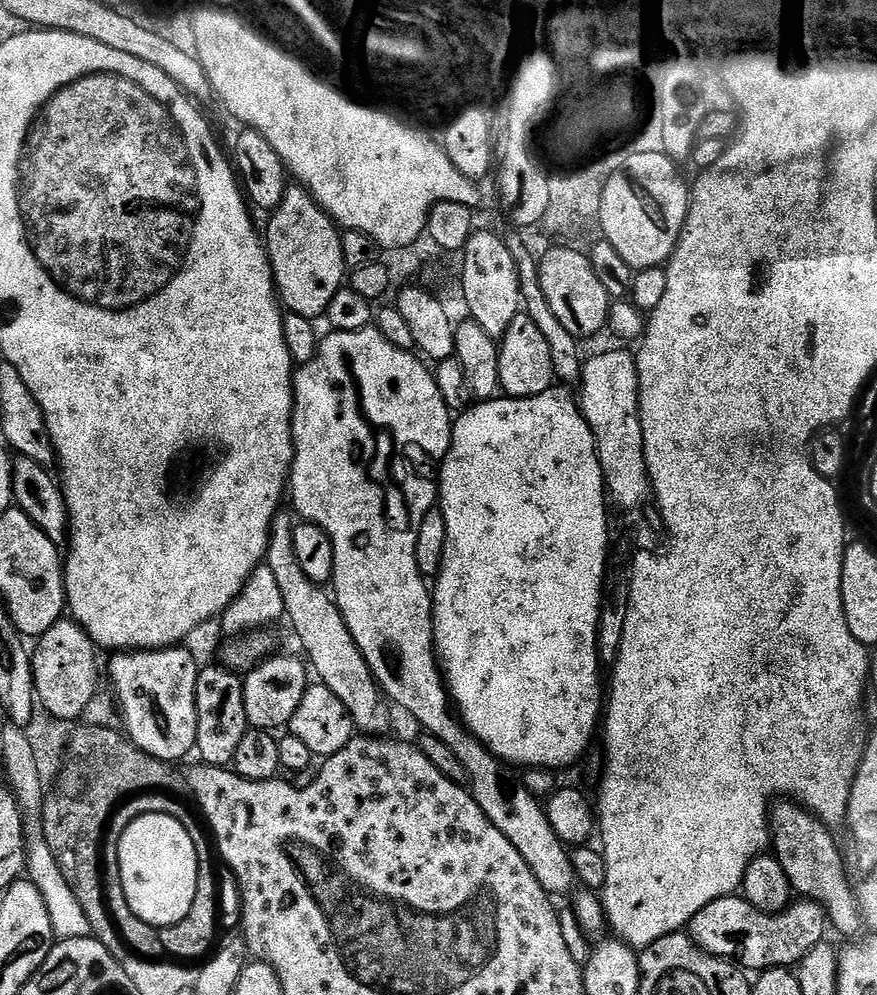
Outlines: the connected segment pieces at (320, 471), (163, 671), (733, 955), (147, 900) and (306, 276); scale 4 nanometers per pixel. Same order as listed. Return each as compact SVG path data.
M369 326L362 330L353 332L333 331L332 336L328 336L319 341L316 345L316 354L305 364L299 365L295 369L294 379L292 382L292 443L294 445L294 455L292 458L292 471L290 473L290 494L292 490L292 504L296 507L295 515L301 521L316 524L330 538L332 543L332 578L330 581L330 592L336 601L338 610L350 630L356 645L362 650L362 654L368 659L368 665L372 667L372 674L376 677L376 683L380 685L383 695L389 701L392 700L400 708L405 708L418 723L424 727L423 731L429 736L438 738L450 746L450 754L458 758L461 767L464 768L467 787L472 793L472 797L482 806L486 818L514 842L518 854L526 858L530 870L538 878L538 882L550 894L564 892L571 886L574 881L574 869L572 866L572 857L569 849L554 834L554 830L548 821L548 813L545 805L537 797L532 796L522 787L515 779L504 776L506 771L505 765L497 760L467 728L463 723L450 711L450 697L448 689L442 679L442 674L438 669L438 661L434 655L432 647L432 594L429 585L426 583L426 577L418 570L416 561L416 535L422 526L422 518L426 518L428 512L433 511L434 505L438 500L437 484L437 465L443 461L444 456L448 453L448 448L452 445L452 426L454 423L453 413L450 411L448 403L442 398L440 385L437 377L428 373L429 365L425 363L419 355L407 352L401 348L395 348L375 326Z
M173 646L171 648L149 648L147 650L120 650L115 653L116 656L108 664L108 672L112 675L112 680L116 683L116 696L120 699L120 712L124 715L124 724L128 727L126 736L129 741L140 751L148 756L153 756L159 760L167 760L169 762L180 762L180 759L189 751L195 749L196 739L198 738L198 710L196 709L196 683L200 677L200 668L198 660L184 646Z
M733 894L718 898L702 910L698 910L698 914L694 914L691 922L688 923L686 932L702 951L708 952L712 956L720 956L723 960L731 960L741 969L753 968L753 973L759 974L769 968L791 969L793 966L799 965L800 959L815 944L819 944L825 939L824 928L826 929L824 907L821 904L815 904L812 900L801 899L785 908L783 912L773 914L750 906L750 902L744 899L743 895Z
M148 812L124 828L116 844L122 898L142 922L159 930L182 922L198 890L198 850L190 828L164 812Z
M299 186L289 187L285 191L280 205L271 213L270 219L272 221L268 224L268 236L266 232L266 247L268 261L272 263L272 278L279 299L288 312L315 321L316 316L323 317L327 313L334 294L338 294L346 284L346 269L340 241L341 229L328 213L320 209L318 201L305 188Z

